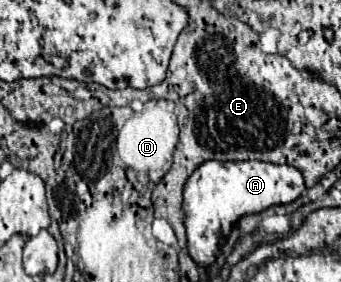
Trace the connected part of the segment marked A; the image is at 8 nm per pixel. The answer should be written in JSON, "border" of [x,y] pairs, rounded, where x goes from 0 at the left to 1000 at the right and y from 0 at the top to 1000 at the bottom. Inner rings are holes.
{"border":[[[598,574],[551,631],[540,667],[540,759],[545,759],[545,823],[551,823],[551,901],[581,943],[622,943],[633,908],[651,887],[657,851],[674,837],[686,801],[710,766],[757,759],[792,730],[850,723],[897,674],[886,617],[845,582],[780,582],[780,574]]]}

